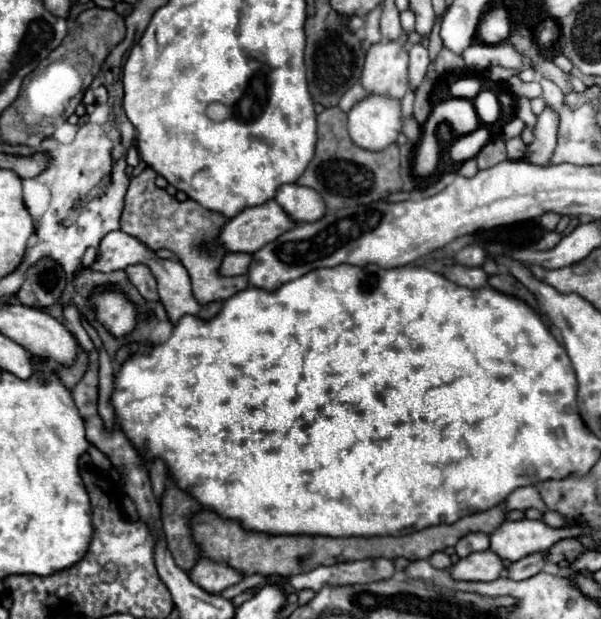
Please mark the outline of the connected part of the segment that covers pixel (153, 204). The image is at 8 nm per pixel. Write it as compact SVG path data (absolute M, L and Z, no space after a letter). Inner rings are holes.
M147 167L141 175L131 179L127 197L125 197L125 209L121 217L121 229L129 235L135 235L139 241L143 241L151 249L169 249L187 269L191 283L193 283L193 295L195 299L205 305L211 301L225 301L233 297L235 293L249 287L249 281L245 275L239 277L223 277L219 273L219 265L223 257L229 253L221 241L221 227L229 221L225 215L219 215L215 211L209 211L201 207L193 199L177 201L171 197L165 189L159 189L155 185L157 173ZM189 213L205 213L205 215L189 215Z

